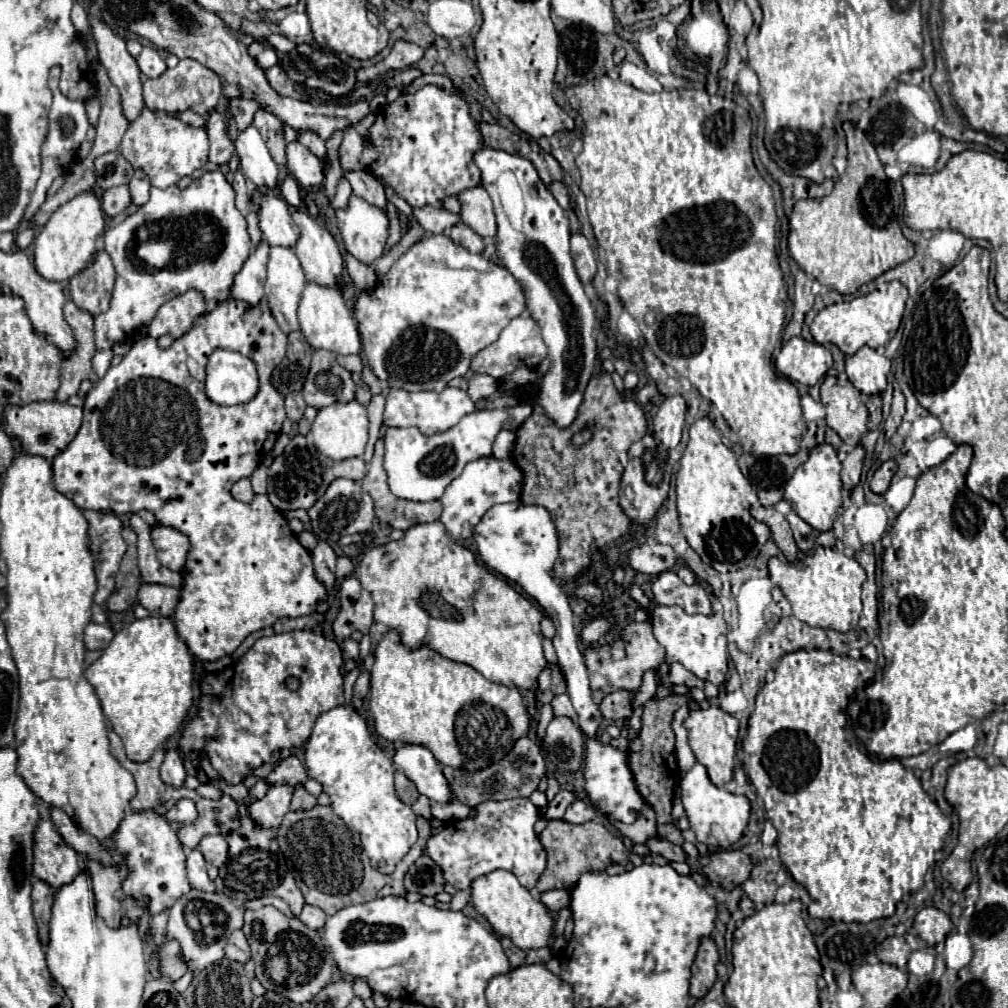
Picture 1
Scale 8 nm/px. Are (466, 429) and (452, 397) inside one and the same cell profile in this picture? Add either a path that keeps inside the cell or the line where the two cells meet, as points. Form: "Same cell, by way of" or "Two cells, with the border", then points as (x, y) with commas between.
Two cells, with the border (384, 428), (415, 427), (425, 436), (433, 436), (433, 434), (446, 432), (449, 428), (456, 426), (463, 416), (476, 412), (478, 409)

